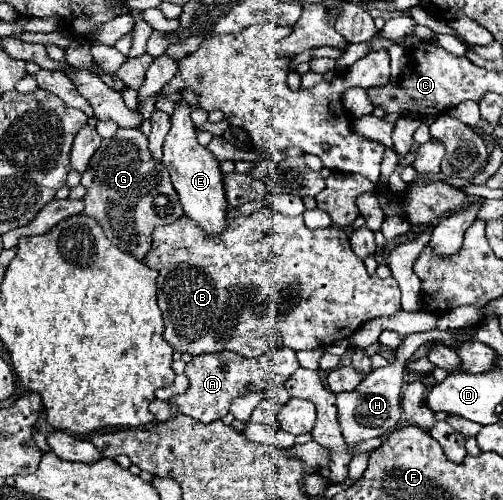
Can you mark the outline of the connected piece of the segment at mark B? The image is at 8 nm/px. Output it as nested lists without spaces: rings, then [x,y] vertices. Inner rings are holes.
[[[263,208],[259,212],[253,212],[249,216],[237,216],[233,220],[227,218],[227,228],[225,232],[211,240],[211,238],[205,238],[205,232],[193,222],[189,220],[187,216],[183,216],[181,220],[177,220],[175,224],[169,224],[169,226],[159,226],[155,228],[153,232],[153,244],[155,248],[151,246],[151,250],[147,252],[145,256],[145,264],[153,270],[159,272],[159,278],[157,278],[157,298],[159,298],[159,308],[163,312],[163,320],[165,320],[165,334],[163,338],[177,350],[177,352],[187,352],[187,354],[205,354],[205,352],[223,352],[223,350],[229,350],[229,352],[237,352],[245,358],[257,358],[261,354],[267,352],[267,332],[271,328],[279,328],[281,330],[281,336],[283,336],[283,344],[285,346],[305,346],[309,350],[313,348],[323,348],[323,346],[329,346],[333,342],[339,342],[339,340],[345,340],[353,334],[353,328],[359,328],[363,322],[371,320],[371,318],[379,318],[379,316],[395,316],[399,310],[401,310],[401,292],[399,292],[399,286],[393,278],[377,278],[377,276],[369,276],[365,266],[363,266],[363,260],[357,258],[351,250],[351,244],[349,244],[349,236],[345,234],[343,228],[337,228],[337,226],[329,226],[329,228],[323,228],[323,230],[309,230],[303,222],[303,216],[285,216],[273,208]],[[237,292],[241,296],[241,304],[229,304],[231,300],[231,294]]]

